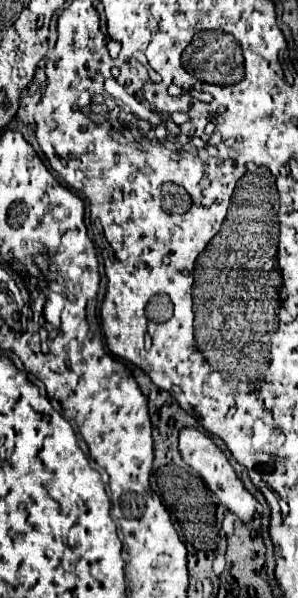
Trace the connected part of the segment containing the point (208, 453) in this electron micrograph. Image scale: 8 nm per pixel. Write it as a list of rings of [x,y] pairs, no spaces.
[[[191,427],[181,429],[181,433],[179,433],[179,451],[183,455],[183,461],[189,467],[193,467],[203,477],[203,481],[207,483],[207,487],[219,497],[219,501],[231,513],[237,515],[237,519],[241,519],[241,521],[247,523],[247,521],[251,521],[255,517],[255,513],[257,513],[257,499],[245,489],[243,481],[237,477],[237,473],[231,467],[231,463],[227,461],[225,453],[211,441],[211,437],[207,437],[205,433],[201,433],[197,429],[191,429]]]

